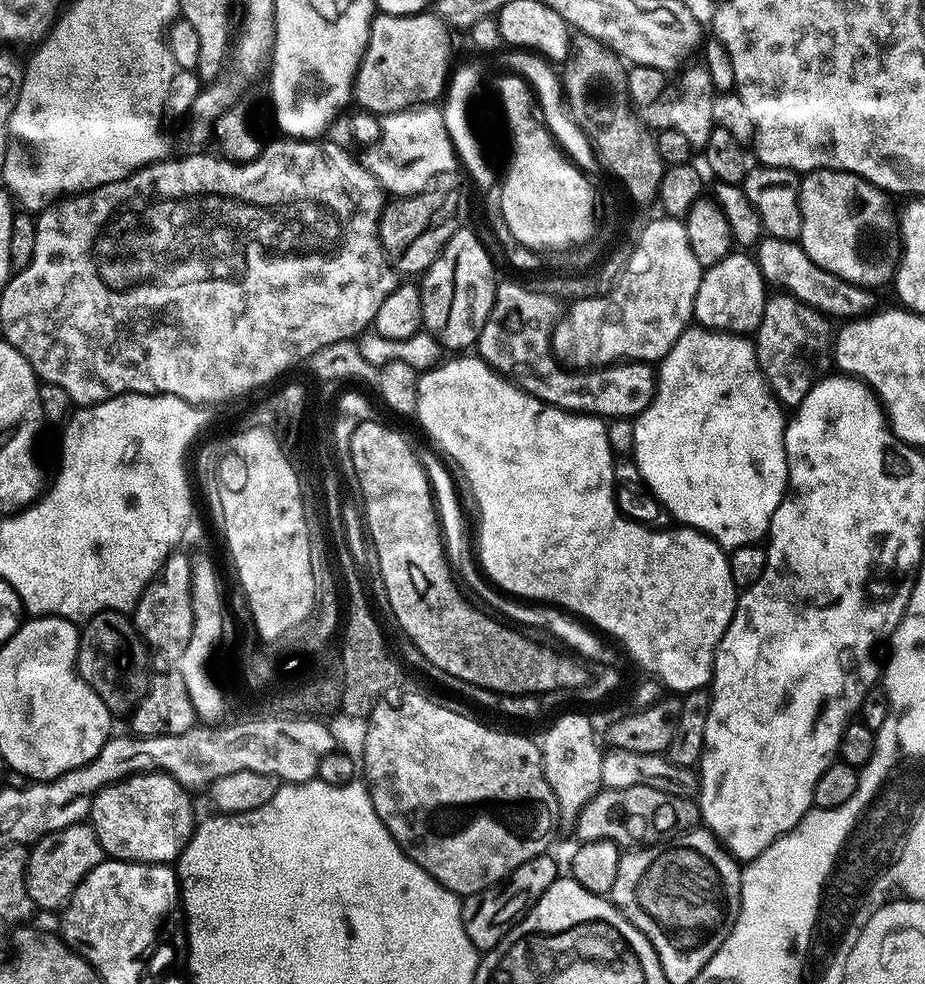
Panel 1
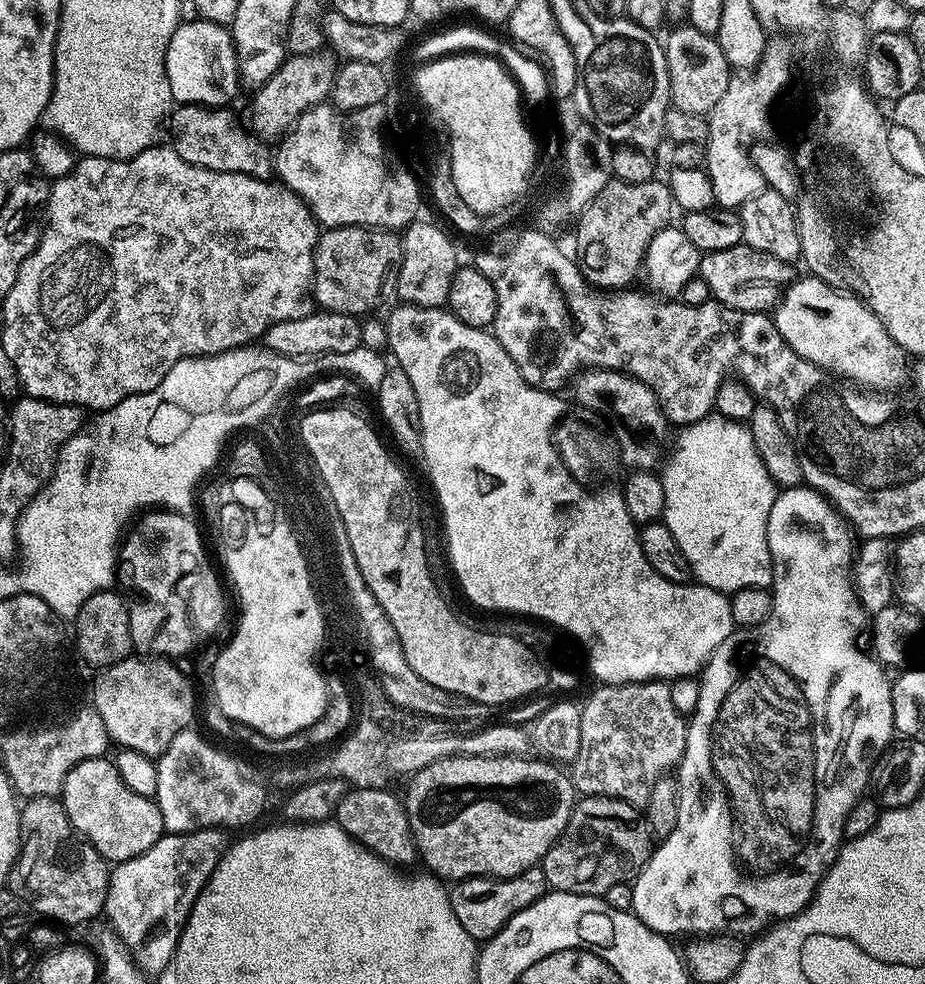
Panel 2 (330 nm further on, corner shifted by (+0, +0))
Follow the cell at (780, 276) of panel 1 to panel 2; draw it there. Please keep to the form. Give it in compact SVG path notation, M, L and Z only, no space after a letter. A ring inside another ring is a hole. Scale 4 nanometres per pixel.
M741 242L738 246L730 246L730 250L714 250L703 253L700 257L699 275L706 286L710 286L712 300L725 308L742 310L743 312L768 312L775 309L785 288L797 279L793 265L782 258L774 258L774 254L766 254L762 250L754 250L749 244Z

